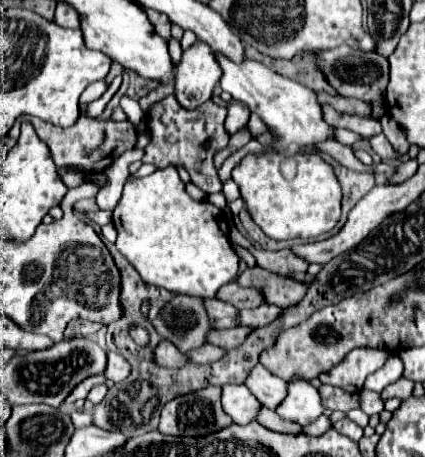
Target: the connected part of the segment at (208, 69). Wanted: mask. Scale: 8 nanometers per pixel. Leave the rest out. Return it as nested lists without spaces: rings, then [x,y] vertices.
[[[197,41],[191,49],[183,51],[183,59],[175,69],[175,97],[179,105],[185,109],[203,105],[211,99],[219,77],[221,69],[215,65],[213,51]]]

